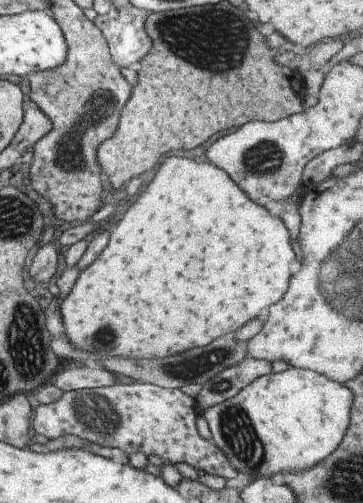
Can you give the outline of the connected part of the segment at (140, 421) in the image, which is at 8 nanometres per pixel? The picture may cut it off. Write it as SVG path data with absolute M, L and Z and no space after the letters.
M132 382L132 384L112 384L104 388L80 389L65 391L63 396L53 403L40 405L32 422L33 433L42 434L50 440L69 434L80 436L84 440L100 446L120 448L122 452L131 454L142 452L146 456L159 456L166 462L190 464L196 470L204 470L208 474L220 476L224 480L236 478L239 472L230 464L224 452L214 444L213 440L205 440L196 429L197 399L184 394L181 389L159 387L150 383Z

